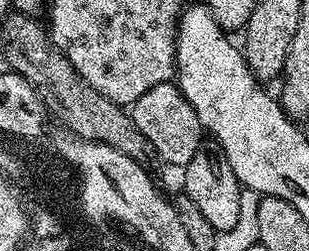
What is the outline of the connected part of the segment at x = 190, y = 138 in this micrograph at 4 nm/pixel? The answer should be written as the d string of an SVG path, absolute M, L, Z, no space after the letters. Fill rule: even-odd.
M170 81L155 85L155 89L147 89L139 101L131 104L133 123L147 137L147 141L153 146L154 156L177 169L184 169L195 157L195 153L202 150L201 135L203 128L199 117L195 117L195 109L191 109L191 101L183 97L181 88L176 82Z

